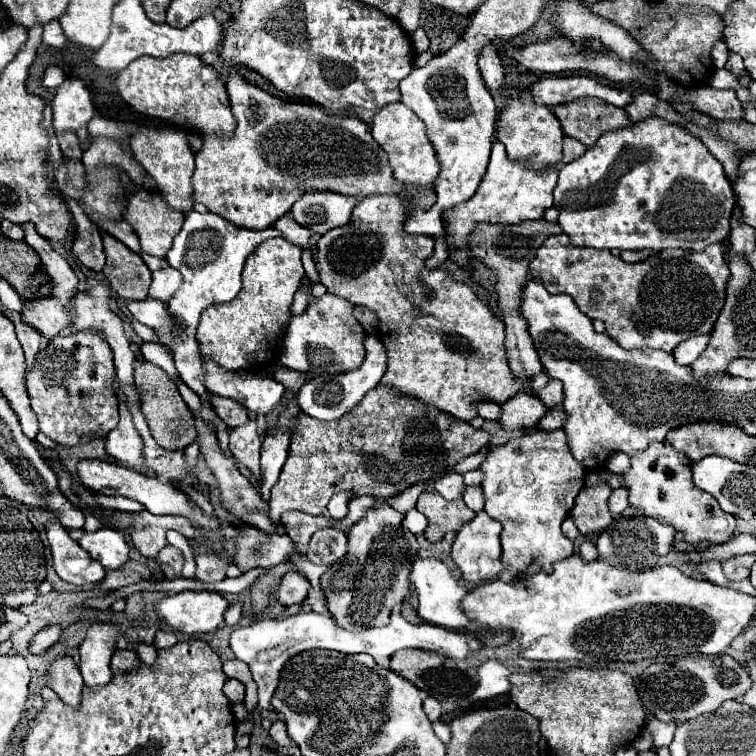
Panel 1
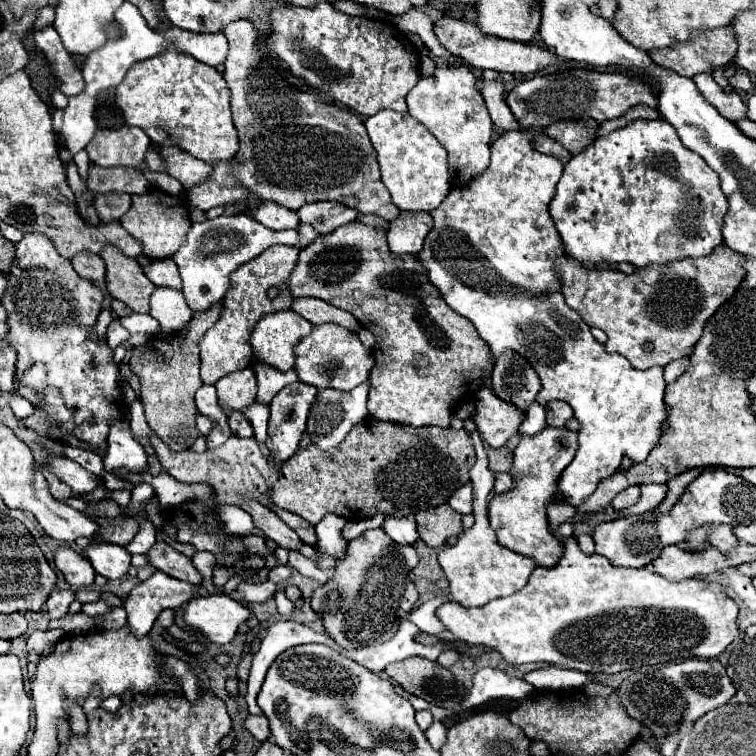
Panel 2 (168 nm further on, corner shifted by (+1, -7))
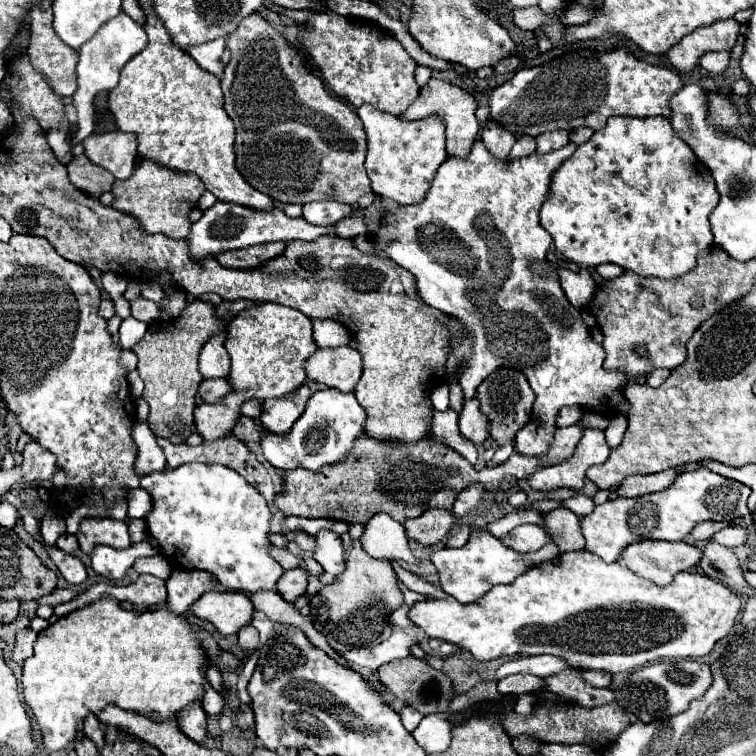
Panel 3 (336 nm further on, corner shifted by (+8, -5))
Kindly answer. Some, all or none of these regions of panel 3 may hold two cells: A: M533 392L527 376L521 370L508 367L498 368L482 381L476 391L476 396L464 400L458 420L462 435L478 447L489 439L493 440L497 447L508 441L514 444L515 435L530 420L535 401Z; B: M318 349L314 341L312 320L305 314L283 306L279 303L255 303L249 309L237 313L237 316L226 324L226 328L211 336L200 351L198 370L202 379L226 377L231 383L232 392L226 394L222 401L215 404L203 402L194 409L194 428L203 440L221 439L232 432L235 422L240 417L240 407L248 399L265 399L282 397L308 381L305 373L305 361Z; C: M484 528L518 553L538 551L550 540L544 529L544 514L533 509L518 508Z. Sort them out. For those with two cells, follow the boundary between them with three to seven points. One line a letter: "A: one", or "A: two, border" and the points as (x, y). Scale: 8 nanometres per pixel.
A: two, border (476, 395), (480, 409), (489, 422), (489, 436), (491, 438)
B: two, border (226, 328), (224, 347), (230, 359), (227, 377)
C: two, border (543, 527), (533, 523), (519, 524), (498, 538)

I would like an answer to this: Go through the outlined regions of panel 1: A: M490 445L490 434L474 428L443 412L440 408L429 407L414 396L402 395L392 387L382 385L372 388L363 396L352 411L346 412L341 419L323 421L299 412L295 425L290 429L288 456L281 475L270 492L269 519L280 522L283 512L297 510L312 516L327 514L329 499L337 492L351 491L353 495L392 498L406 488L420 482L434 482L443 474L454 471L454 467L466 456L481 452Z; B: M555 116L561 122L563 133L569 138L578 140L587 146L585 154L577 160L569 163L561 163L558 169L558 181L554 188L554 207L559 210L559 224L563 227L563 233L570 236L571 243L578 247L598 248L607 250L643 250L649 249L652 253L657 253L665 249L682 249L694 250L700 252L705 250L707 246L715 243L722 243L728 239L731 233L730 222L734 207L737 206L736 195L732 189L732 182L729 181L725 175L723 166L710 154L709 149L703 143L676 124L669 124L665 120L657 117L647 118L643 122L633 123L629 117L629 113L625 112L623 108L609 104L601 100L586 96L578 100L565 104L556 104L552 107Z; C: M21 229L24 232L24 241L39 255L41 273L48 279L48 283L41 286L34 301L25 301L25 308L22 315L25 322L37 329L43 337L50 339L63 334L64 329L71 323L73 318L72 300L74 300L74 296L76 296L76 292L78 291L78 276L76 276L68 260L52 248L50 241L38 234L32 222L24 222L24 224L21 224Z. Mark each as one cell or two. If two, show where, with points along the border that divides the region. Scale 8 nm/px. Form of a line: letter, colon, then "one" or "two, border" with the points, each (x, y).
A: one
B: two, border (634, 123), (628, 127), (607, 131), (587, 148)
C: one

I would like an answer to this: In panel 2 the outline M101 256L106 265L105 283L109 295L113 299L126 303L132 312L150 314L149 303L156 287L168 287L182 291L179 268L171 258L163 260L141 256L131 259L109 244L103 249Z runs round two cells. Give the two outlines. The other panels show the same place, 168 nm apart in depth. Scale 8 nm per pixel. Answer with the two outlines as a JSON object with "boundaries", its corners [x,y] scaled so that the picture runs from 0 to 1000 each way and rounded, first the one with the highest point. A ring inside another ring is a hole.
{"boundaries":[[[[144,323],[134,339],[140,351],[139,374],[144,390],[167,401],[175,413],[198,415],[197,401],[206,378],[193,366],[181,343],[167,340]]],[[[181,340],[193,366],[206,380],[222,380],[241,385],[237,354],[226,341],[201,343],[200,340]]]]}

